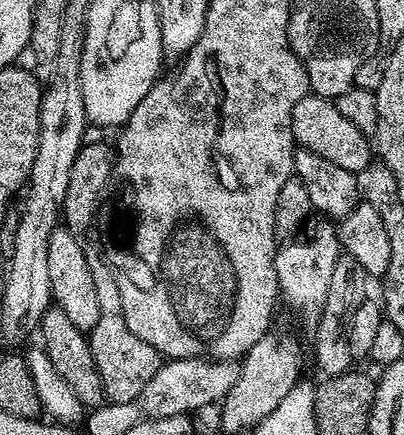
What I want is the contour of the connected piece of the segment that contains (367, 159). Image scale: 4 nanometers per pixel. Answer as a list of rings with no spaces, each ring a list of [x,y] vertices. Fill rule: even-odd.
[[[310,95],[299,99],[299,103],[295,103],[295,111],[291,111],[291,131],[294,142],[300,148],[315,155],[323,155],[323,159],[331,159],[331,163],[358,175],[369,168],[375,157],[370,138],[365,137],[363,131],[355,127],[355,123],[350,123],[337,104],[328,97]]]

